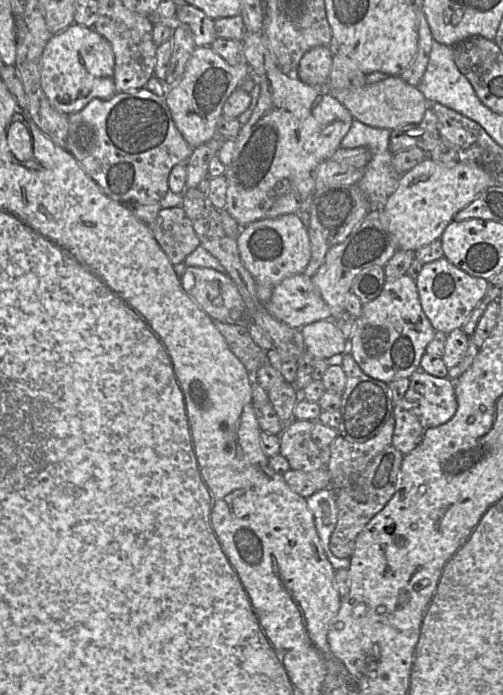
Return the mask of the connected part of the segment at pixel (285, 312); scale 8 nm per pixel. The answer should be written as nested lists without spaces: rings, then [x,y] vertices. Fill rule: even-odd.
[[[303,274],[285,278],[273,287],[265,308],[275,319],[294,329],[332,319],[331,310],[311,277]]]

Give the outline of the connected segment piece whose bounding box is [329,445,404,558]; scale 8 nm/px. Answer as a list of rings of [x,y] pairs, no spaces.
[[[392,445],[386,447],[380,454],[378,454],[368,465],[365,469],[363,469],[362,471],[353,473],[349,479],[348,479],[348,485],[339,489],[334,489],[332,486],[330,486],[330,488],[333,490],[334,493],[334,499],[335,499],[335,504],[338,510],[338,519],[337,519],[337,523],[335,526],[335,529],[330,537],[330,543],[329,543],[329,550],[331,552],[331,554],[333,556],[335,556],[336,558],[348,558],[352,555],[353,551],[354,551],[354,547],[355,547],[355,541],[357,536],[359,535],[359,533],[364,529],[364,527],[367,525],[367,523],[378,513],[380,512],[385,505],[388,503],[388,501],[392,498],[392,496],[394,495],[394,493],[396,492],[397,488],[398,488],[398,483],[399,483],[399,476],[400,476],[400,470],[401,470],[401,465],[402,465],[402,461],[403,461],[403,457],[404,455],[399,452],[395,447],[393,447]]]

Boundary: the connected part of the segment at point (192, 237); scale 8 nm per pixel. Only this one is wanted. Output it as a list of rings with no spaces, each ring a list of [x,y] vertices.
[[[181,206],[162,207],[156,219],[147,225],[173,265],[181,265],[200,246],[192,221]]]

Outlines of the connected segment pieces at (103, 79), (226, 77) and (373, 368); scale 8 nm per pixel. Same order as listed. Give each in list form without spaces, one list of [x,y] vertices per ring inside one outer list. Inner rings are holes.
[[[79,24],[52,35],[40,60],[40,78],[43,92],[59,112],[71,114],[82,110],[92,99],[108,99],[118,91],[115,88],[115,57],[111,44],[103,36]]]
[[[210,46],[195,47],[183,75],[164,95],[176,127],[191,147],[195,149],[215,136],[225,102],[249,74],[248,64],[231,65]]]
[[[404,274],[386,281],[381,294],[365,304],[350,337],[346,352],[371,378],[390,383],[409,378],[420,368],[426,346],[435,336],[435,329],[422,310],[415,278]]]

